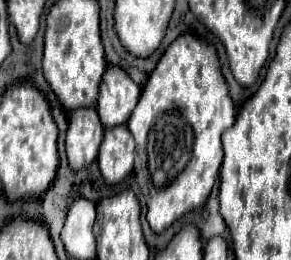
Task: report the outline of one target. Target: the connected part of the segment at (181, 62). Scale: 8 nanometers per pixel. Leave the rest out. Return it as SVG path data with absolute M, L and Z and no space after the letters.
M179 35L163 53L157 67L149 75L147 83L141 89L141 97L133 117L129 117L127 125L135 137L137 157L135 157L135 177L147 201L147 221L155 233L165 231L173 221L177 221L185 211L199 209L219 175L219 167L223 161L221 149L221 133L231 127L235 121L235 103L229 97L229 85L221 71L221 61L217 49L191 35Z

